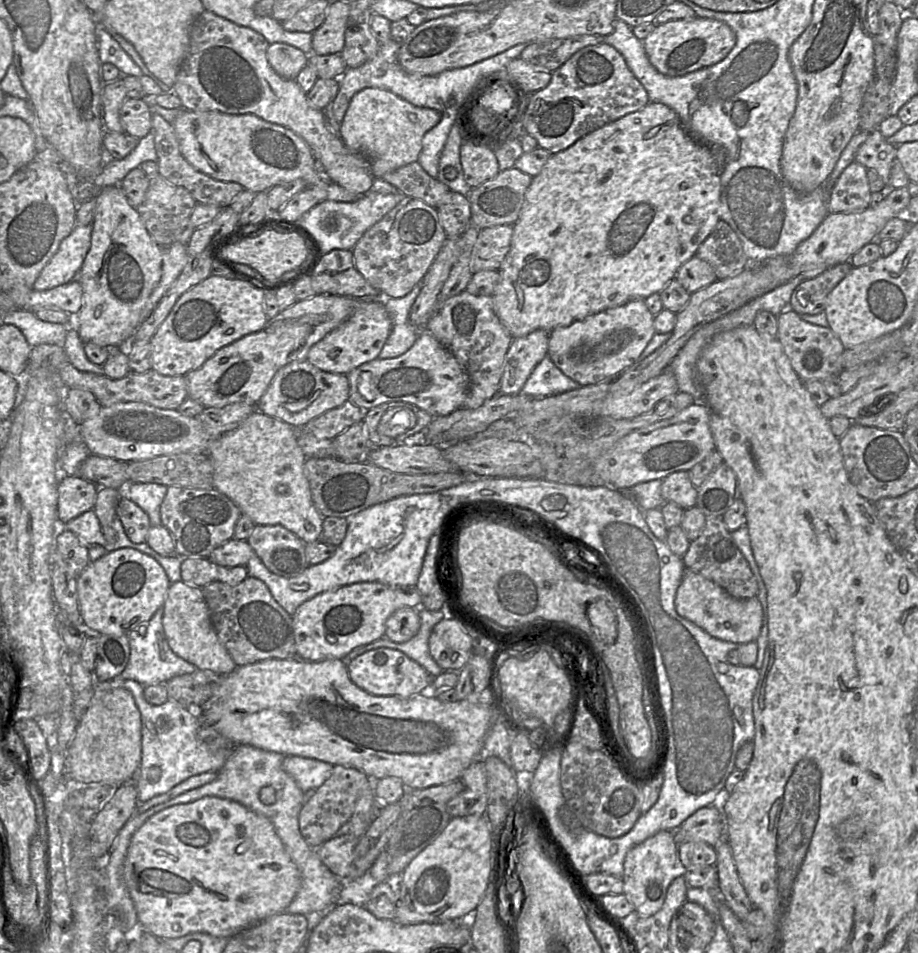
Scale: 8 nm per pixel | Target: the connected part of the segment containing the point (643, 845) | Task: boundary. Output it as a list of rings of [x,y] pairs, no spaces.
[[[661,830],[633,846],[626,853],[622,876],[623,894],[634,906],[639,917],[649,917],[658,912],[664,903],[668,887],[673,879],[684,875],[686,869],[678,857],[677,847],[674,832]]]

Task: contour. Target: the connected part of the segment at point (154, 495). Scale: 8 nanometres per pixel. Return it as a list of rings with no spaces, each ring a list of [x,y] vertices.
[[[128,483],[122,494],[141,507],[149,516],[151,526],[162,525],[160,508],[168,486],[158,483]]]

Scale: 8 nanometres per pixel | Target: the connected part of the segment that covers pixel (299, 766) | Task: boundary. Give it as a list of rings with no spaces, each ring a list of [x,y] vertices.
[[[285,756],[282,766],[304,793],[319,788],[331,776],[334,767],[328,762],[301,756]]]

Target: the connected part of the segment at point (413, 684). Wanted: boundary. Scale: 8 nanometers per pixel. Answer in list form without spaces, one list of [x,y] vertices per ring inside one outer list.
[[[387,647],[371,649],[358,655],[347,663],[347,669],[352,682],[373,695],[409,697],[420,693],[436,677],[403,652]]]

